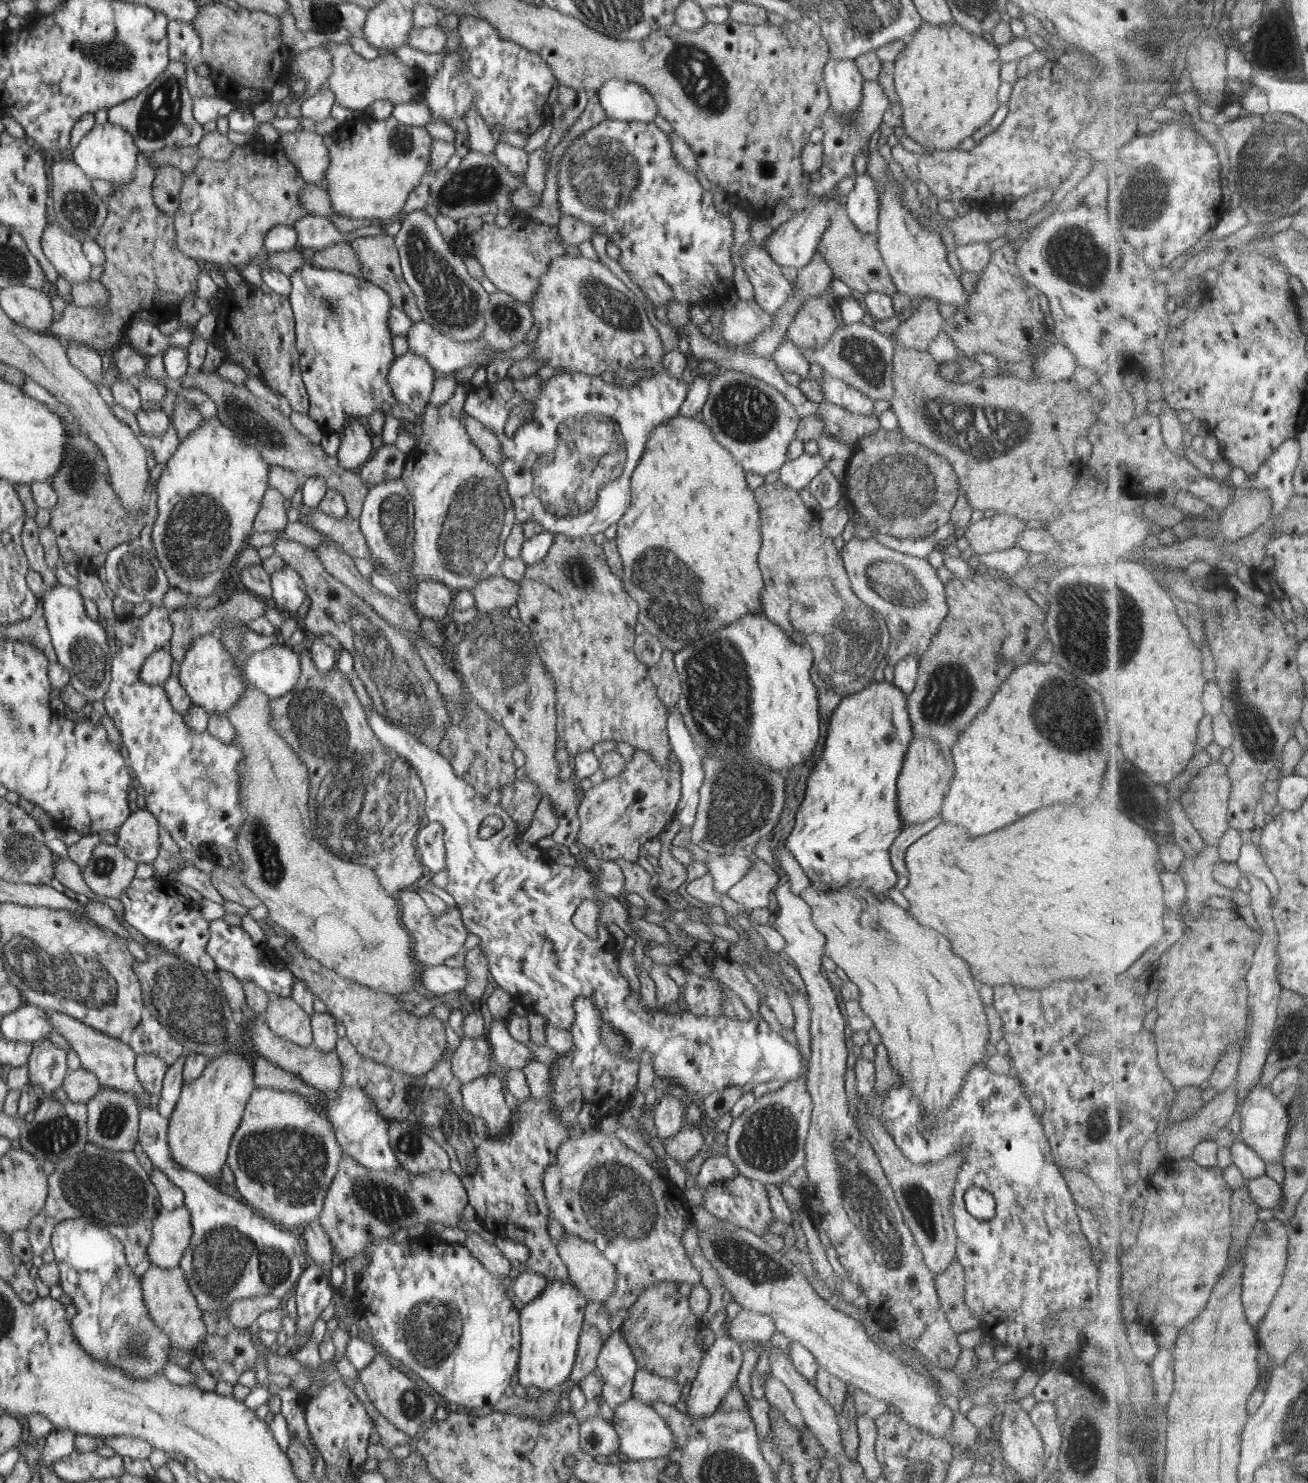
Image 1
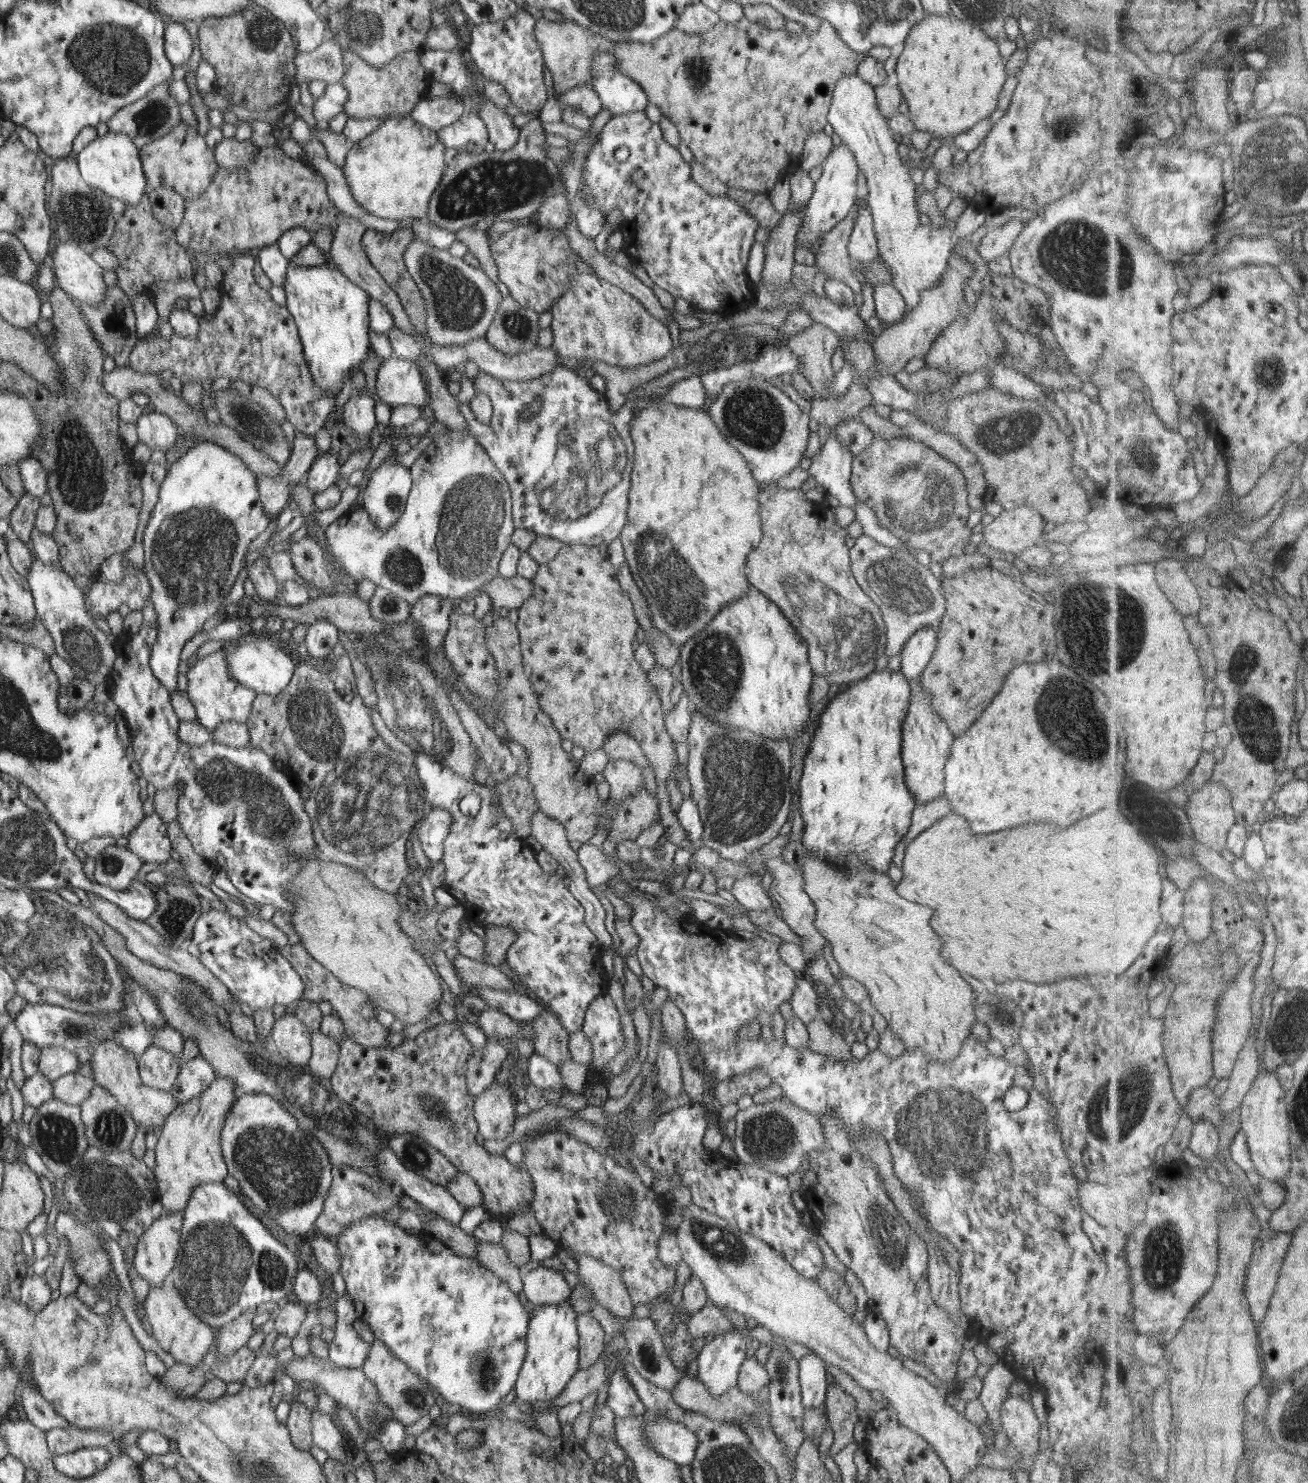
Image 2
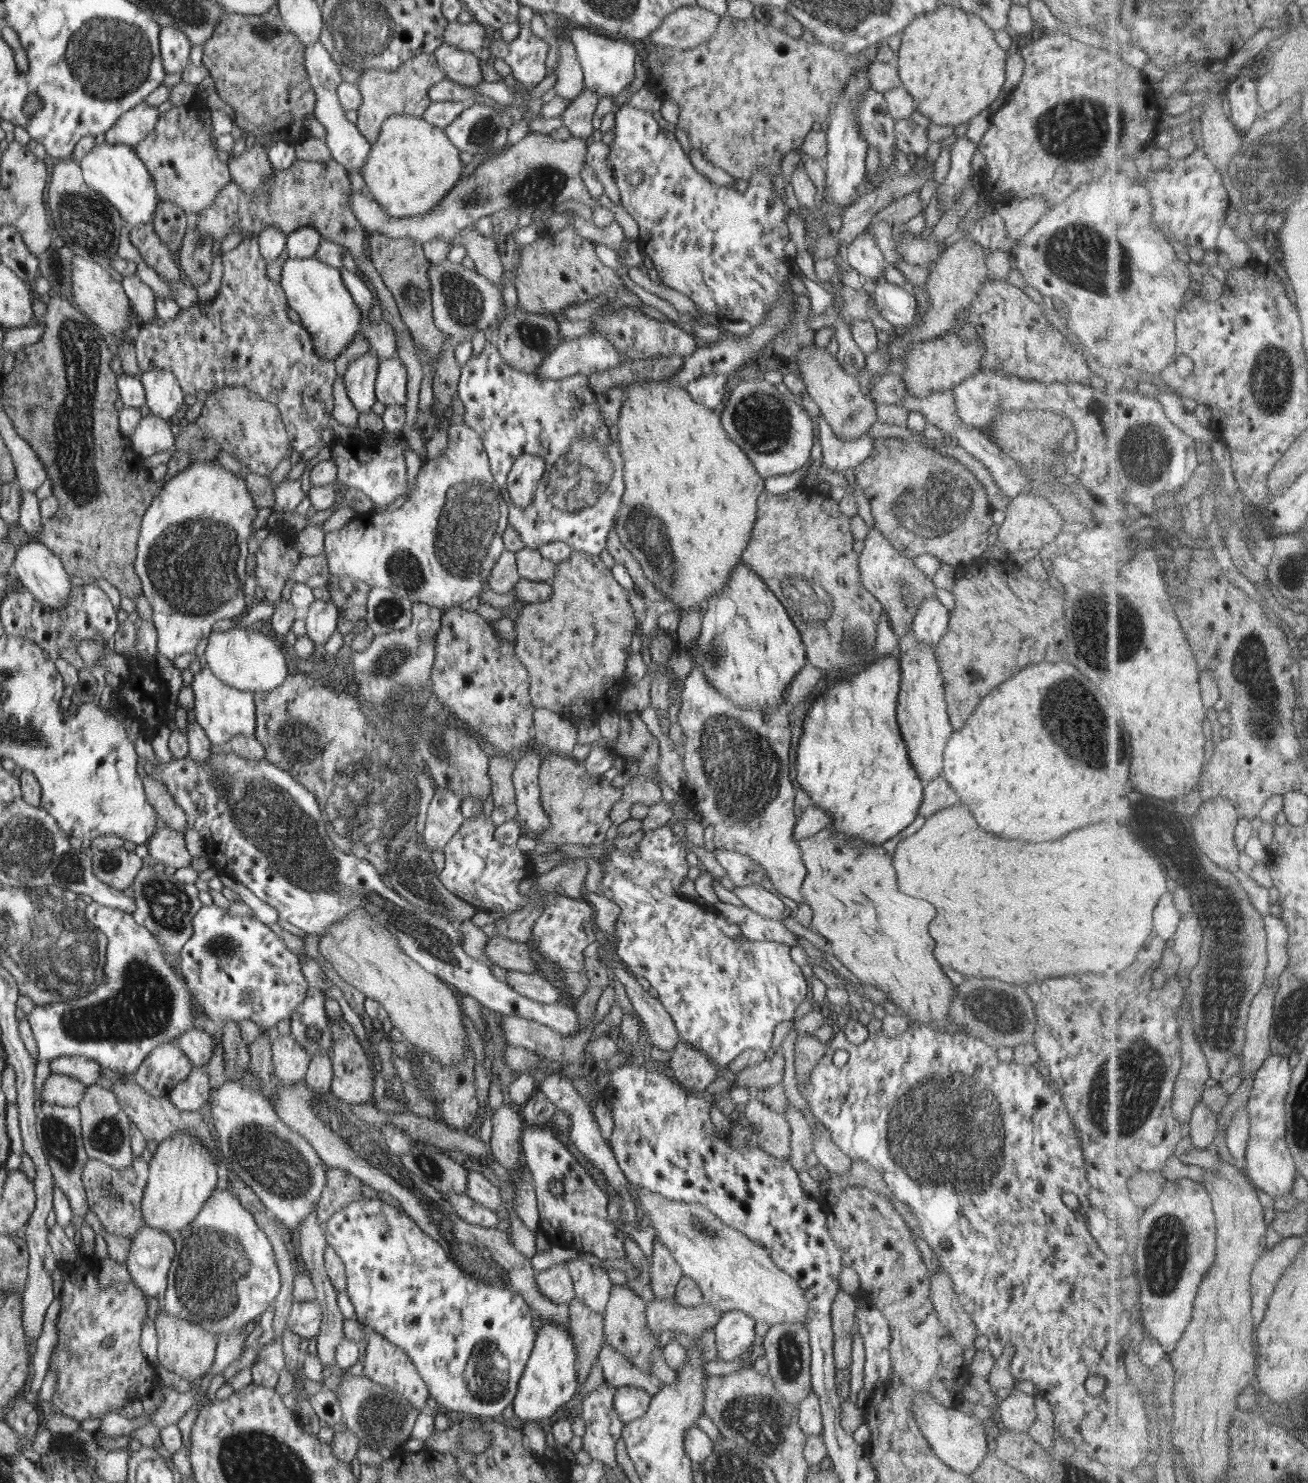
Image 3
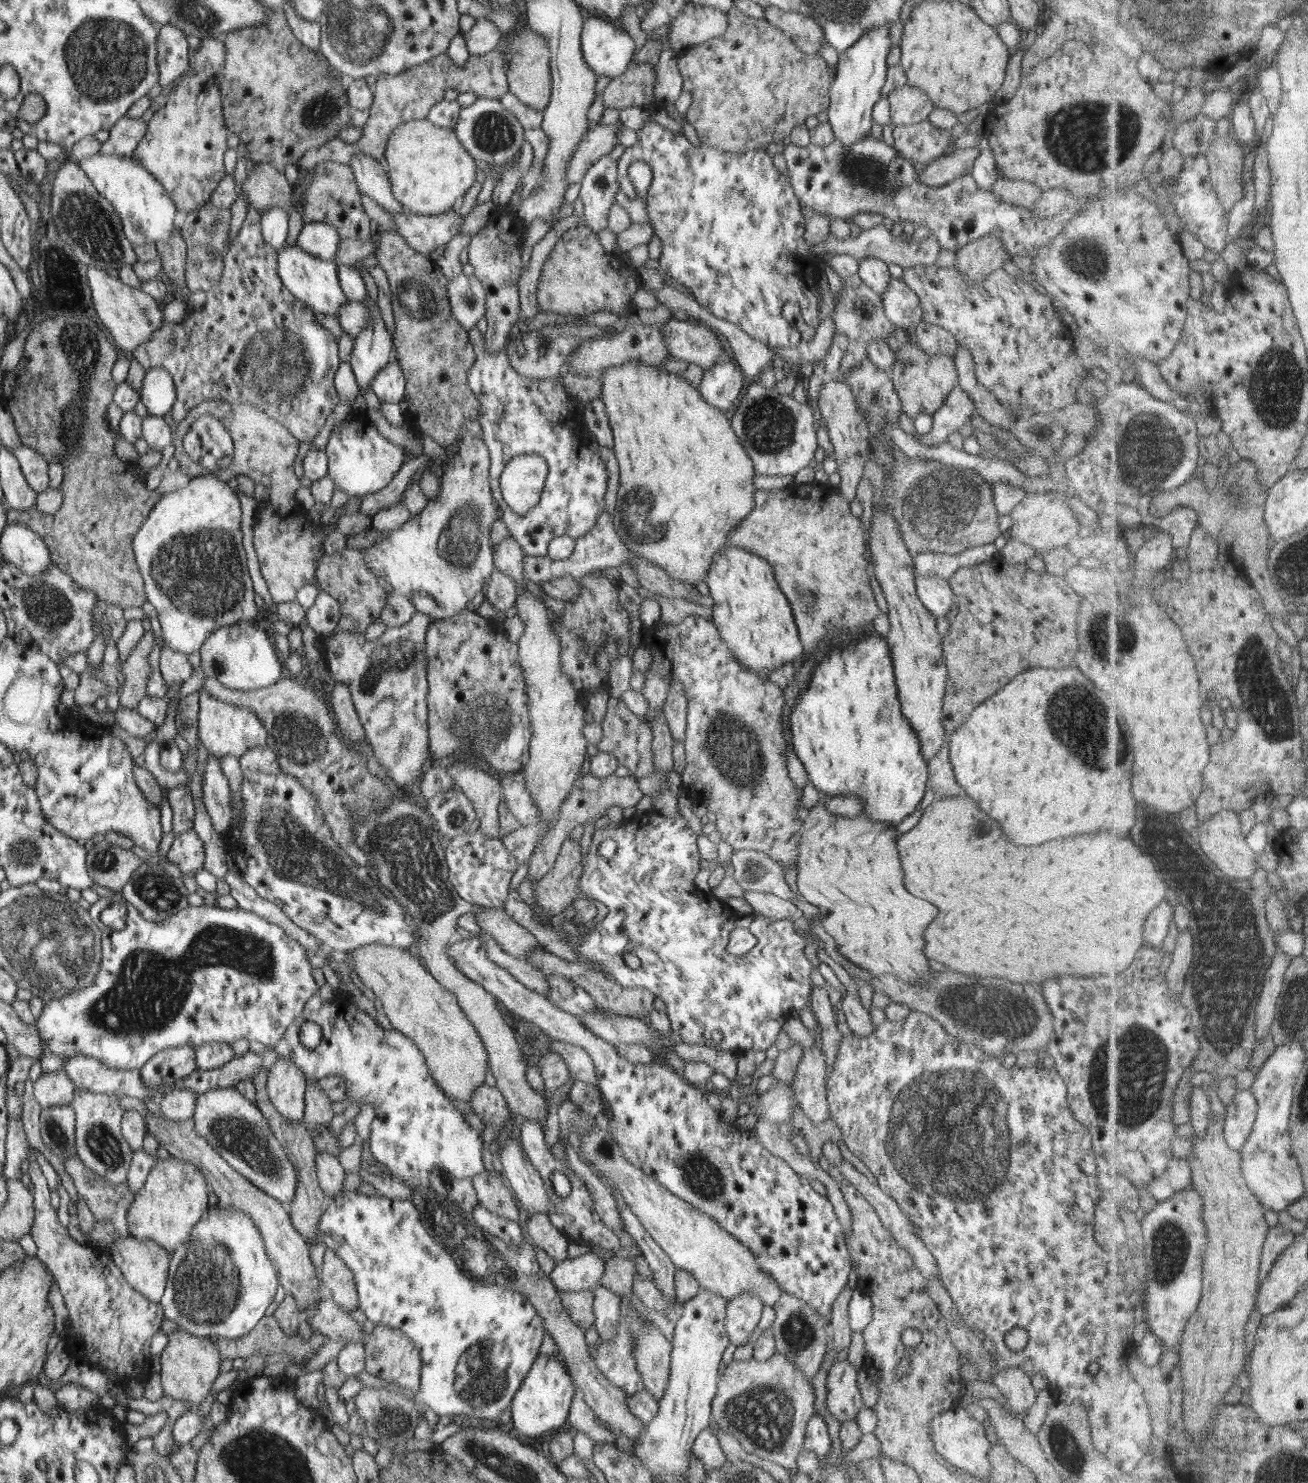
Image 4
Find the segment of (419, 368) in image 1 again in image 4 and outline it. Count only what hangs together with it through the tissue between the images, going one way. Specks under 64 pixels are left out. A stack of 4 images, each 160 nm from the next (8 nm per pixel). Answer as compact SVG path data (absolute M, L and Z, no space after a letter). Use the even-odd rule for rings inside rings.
M389 362L370 381L369 388L382 402L400 403L405 396L405 376L398 362Z

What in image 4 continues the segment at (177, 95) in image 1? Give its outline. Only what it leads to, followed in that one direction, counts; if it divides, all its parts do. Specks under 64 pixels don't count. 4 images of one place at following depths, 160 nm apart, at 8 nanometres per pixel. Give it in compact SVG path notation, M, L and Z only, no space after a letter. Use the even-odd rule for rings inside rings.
M122 117L110 130L110 138L101 144L102 154L131 157L137 145L149 132L149 126L141 118Z

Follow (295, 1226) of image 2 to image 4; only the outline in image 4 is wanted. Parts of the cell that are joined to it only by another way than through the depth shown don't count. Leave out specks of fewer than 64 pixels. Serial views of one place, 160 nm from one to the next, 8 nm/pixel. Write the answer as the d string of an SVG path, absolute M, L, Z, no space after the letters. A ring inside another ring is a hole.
M232 1086L210 1090L198 1095L192 1119L201 1137L209 1141L232 1168L284 1206L291 1203L298 1184L296 1169L282 1145L275 1139L268 1119L250 1098Z

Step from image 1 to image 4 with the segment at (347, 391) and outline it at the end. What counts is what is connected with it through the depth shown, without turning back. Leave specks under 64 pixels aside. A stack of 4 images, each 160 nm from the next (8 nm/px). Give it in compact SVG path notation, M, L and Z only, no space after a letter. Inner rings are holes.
M296 243L285 245L277 251L277 272L281 282L298 300L301 300L315 313L337 314L339 308L348 301L338 281L337 264L309 255Z

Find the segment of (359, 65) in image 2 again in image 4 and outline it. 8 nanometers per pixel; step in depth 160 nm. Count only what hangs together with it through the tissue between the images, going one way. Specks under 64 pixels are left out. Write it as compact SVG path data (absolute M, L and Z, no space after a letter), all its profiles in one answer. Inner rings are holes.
M498 49L484 55L471 55L466 66L452 64L444 52L443 55L434 56L426 63L411 67L398 75L380 74L371 81L373 103L369 108L370 116L362 128L360 140L354 143L328 142L318 149L308 150L299 160L300 170L311 169L319 163L328 161L350 163L351 158L357 152L363 152L380 164L385 164L386 142L390 133L402 122L426 119L431 108L444 100L443 96L449 88L458 93L473 92L479 97L489 95L492 99L500 99L504 93L509 91L504 56Z

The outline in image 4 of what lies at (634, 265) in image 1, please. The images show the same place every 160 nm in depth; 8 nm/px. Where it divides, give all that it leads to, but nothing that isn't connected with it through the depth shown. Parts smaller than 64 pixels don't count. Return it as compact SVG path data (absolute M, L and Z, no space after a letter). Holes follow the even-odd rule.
M653 119L650 123L645 123L642 129L638 129L636 134L638 136L638 142L631 148L626 148L625 152L617 160L618 182L620 183L621 192L624 192L630 200L636 200L638 197L640 198L640 194L635 190L634 186L630 184L630 180L628 180L628 169L630 165L636 161L642 161L652 168L653 179L648 189L648 194L646 195L646 210L648 211L650 224L653 226L653 234L656 234L662 241L662 254L660 255L659 263L663 273L673 278L674 282L679 282L682 286L689 288L696 302L710 311L712 315L718 318L725 318L726 320L730 320L730 322L734 322L734 324L738 324L744 332L747 332L750 336L753 336L762 343L783 348L798 345L802 342L798 329L792 327L792 325L782 317L782 306L784 306L786 302L796 302L796 304L800 306L802 320L804 320L808 326L813 326L815 330L819 327L821 323L820 287L812 275L817 268L819 268L819 263L823 260L813 256L813 252L811 251L813 246L808 245L805 241L807 220L804 219L802 215L801 203L795 195L789 178L780 172L774 165L772 157L768 155L765 150L732 153L719 151L718 148L707 147L704 143L702 143L701 146L694 146L694 144L690 144L684 135L679 135L673 127L658 124Z

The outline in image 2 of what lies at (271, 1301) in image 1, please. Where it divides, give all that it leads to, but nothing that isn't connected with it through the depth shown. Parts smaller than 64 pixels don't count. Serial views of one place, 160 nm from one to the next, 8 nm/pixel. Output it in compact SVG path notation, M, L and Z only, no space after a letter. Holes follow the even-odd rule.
M243 1312L235 1320L217 1330L216 1343L221 1360L230 1358L236 1354L238 1348L246 1346L250 1336L257 1330L256 1326L252 1325L253 1317L254 1312Z

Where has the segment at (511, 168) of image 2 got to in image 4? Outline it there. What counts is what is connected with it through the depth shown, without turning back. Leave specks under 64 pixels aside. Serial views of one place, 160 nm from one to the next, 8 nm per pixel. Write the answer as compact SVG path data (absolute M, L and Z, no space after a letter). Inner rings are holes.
M600 125L592 127L582 141L578 143L576 151L570 157L567 166L567 183L580 183L586 171L600 158L606 156L618 145L618 128L616 125ZM458 207L450 212L426 217L408 212L392 212L391 215L395 220L396 232L414 250L428 257L438 246L446 244L458 234L463 219L457 211Z

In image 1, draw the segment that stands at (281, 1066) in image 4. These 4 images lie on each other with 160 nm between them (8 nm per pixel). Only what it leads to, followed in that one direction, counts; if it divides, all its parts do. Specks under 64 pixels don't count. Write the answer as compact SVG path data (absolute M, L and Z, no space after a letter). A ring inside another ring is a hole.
M291 997L268 1002L266 1011L263 1019L273 1035L298 1046L313 1044L311 1016L306 1015Z

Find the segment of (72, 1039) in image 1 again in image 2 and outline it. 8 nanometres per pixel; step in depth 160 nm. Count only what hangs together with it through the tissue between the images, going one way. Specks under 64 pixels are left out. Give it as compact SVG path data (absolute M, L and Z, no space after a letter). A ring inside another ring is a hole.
M104 1041L93 1046L91 1067L94 1079L106 1090L109 1090L126 1110L133 1115L140 1129L159 1131L165 1124L165 1120L170 1113L174 1113L180 1102L174 1099L169 1092L162 1092L160 1095L152 1092L141 1080L140 1068L138 1068L138 1058L129 1052L128 1048L122 1048L118 1042Z

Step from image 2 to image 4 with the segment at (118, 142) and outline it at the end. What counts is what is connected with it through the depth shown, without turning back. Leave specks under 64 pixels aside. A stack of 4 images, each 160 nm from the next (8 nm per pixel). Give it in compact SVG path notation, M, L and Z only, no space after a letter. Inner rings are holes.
M96 153L90 157L80 159L78 163L84 169L89 179L93 181L94 186L106 200L116 209L118 216L121 217L121 223L124 225L124 233L128 239L134 244L145 245L150 242L160 246L160 242L168 242L174 230L174 218L176 212L179 212L175 205L173 197L166 192L161 181L157 179L147 168L138 164L128 156L114 156L113 154Z

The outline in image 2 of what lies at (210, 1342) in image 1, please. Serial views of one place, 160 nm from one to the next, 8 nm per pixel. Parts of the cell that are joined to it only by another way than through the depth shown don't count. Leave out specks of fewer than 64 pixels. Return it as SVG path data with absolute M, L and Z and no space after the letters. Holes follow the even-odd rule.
M214 1342L212 1350L205 1356L203 1362L210 1367L215 1377L221 1378L225 1383L228 1383L243 1382L254 1359L255 1352L248 1349L247 1346L242 1346L237 1349L236 1354L226 1360L221 1360L221 1355L218 1353L218 1344Z

